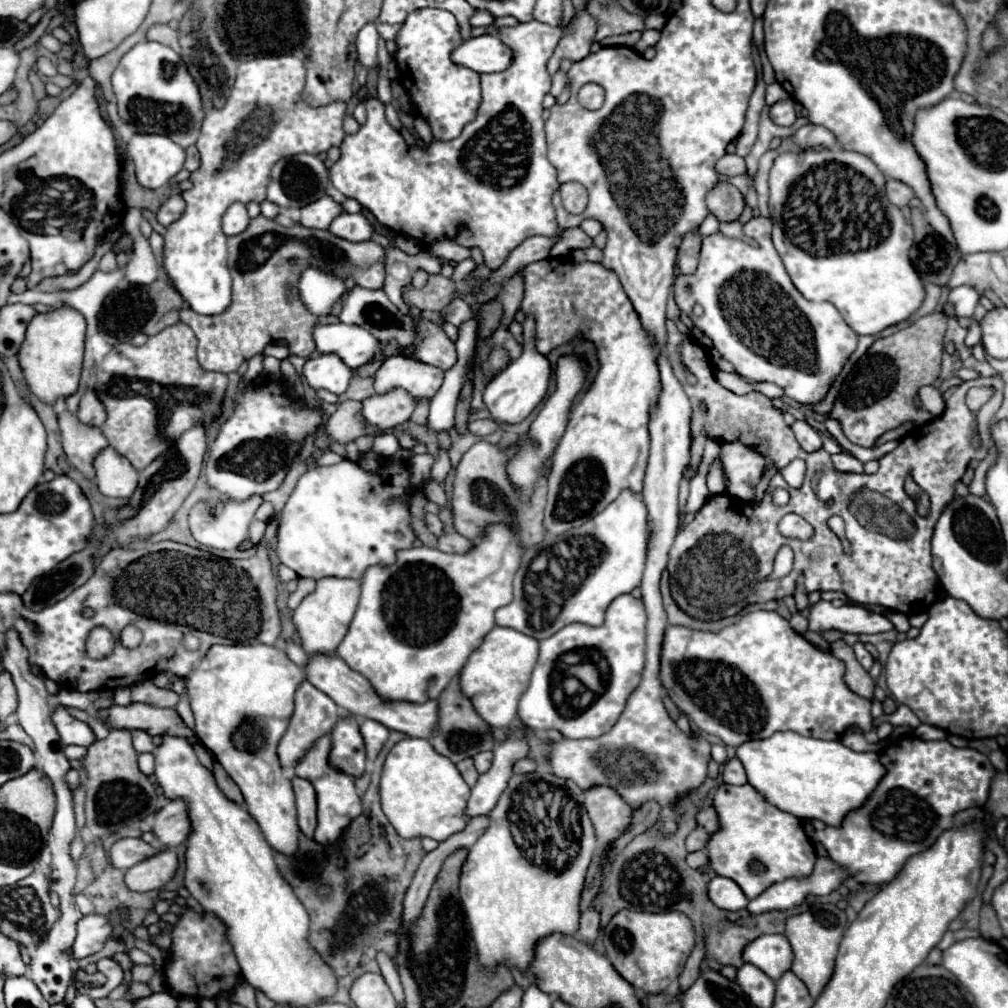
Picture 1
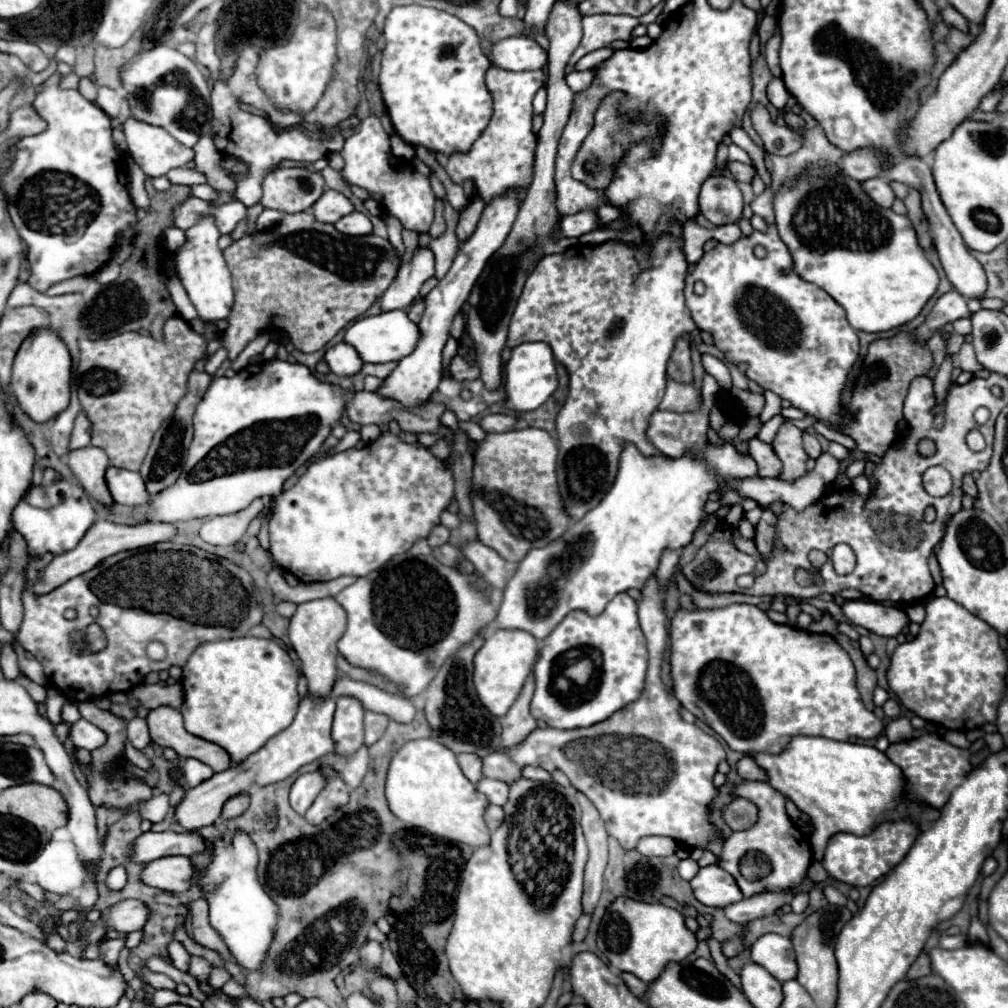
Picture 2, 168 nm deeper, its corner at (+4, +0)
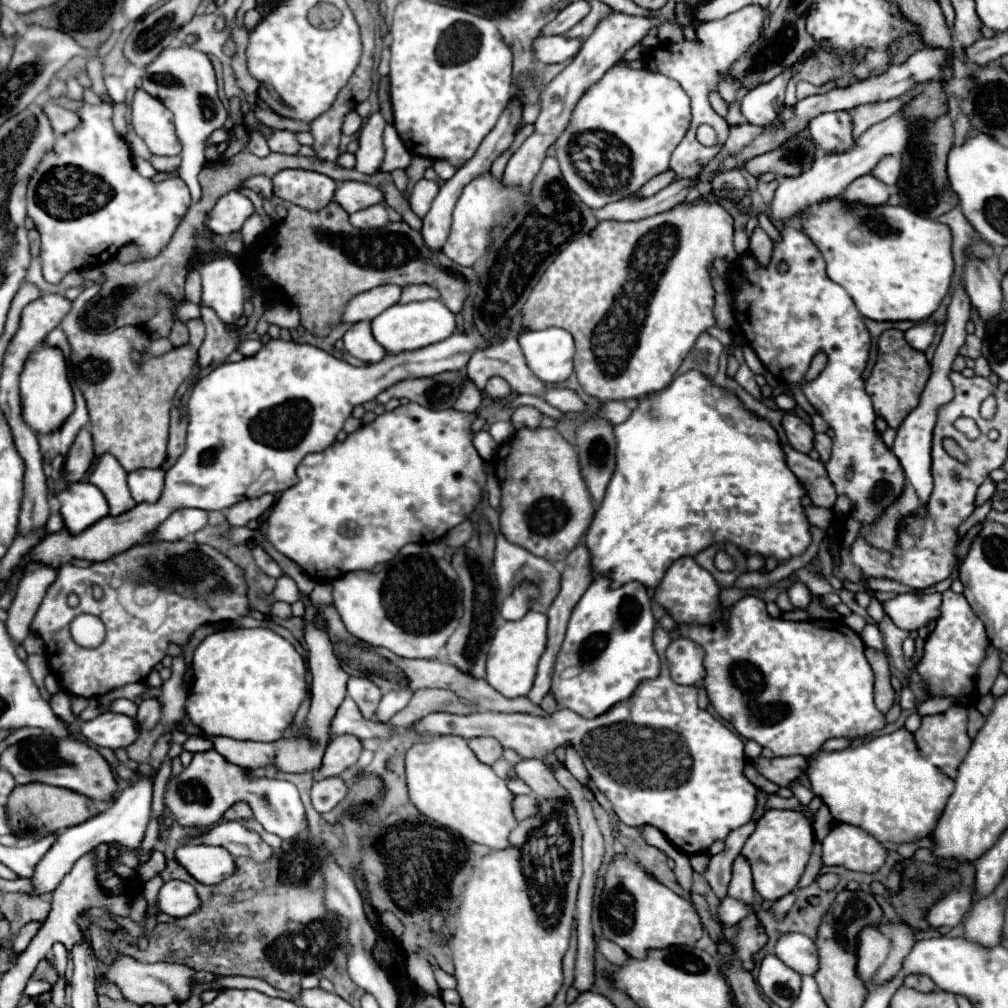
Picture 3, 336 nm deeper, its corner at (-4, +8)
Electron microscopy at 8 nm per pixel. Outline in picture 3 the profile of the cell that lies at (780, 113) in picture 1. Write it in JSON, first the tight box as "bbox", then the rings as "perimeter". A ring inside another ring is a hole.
{"bbox":[808,111,854,153],"perimeter":[[[848,111],[822,113],[812,119],[808,129],[814,143],[826,153],[844,153],[854,147],[852,115]]]}

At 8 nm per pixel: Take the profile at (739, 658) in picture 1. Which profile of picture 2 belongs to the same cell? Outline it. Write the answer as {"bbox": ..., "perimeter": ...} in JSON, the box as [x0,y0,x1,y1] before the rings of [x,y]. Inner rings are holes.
{"bbox":[670,605,884,753],"perimeter":[[[730,605],[730,607],[714,609],[714,611],[678,609],[670,623],[670,667],[672,667],[670,673],[672,673],[672,683],[674,683],[674,695],[682,703],[682,707],[688,709],[696,719],[704,721],[710,729],[714,729],[728,743],[730,749],[740,751],[740,753],[746,753],[746,751],[778,753],[780,747],[784,747],[794,735],[820,735],[834,741],[848,741],[850,737],[874,739],[884,729],[882,721],[862,705],[860,693],[856,691],[856,683],[854,683],[854,677],[856,677],[854,665],[848,659],[848,653],[834,641],[834,637],[808,633],[804,629],[794,629],[792,625],[778,625],[766,615],[766,611],[762,611],[756,605]]]}

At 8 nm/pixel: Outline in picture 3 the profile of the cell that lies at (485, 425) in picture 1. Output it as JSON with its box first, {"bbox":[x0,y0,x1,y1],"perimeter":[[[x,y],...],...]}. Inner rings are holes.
{"bbox":[512,407,542,429],"perimeter":[[[518,407],[516,413],[512,415],[512,425],[516,429],[528,427],[528,429],[538,429],[542,421],[542,413],[536,407]]]}

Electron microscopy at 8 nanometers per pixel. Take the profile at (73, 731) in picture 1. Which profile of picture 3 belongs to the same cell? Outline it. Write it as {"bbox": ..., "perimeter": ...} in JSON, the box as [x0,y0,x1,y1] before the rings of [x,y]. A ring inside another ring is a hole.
{"bbox":[80,711,140,747],"perimeter":[[[106,711],[98,715],[92,721],[86,721],[80,725],[80,733],[84,739],[98,747],[130,747],[138,735],[140,735],[140,725],[128,717],[128,715],[116,715],[112,711]]]}

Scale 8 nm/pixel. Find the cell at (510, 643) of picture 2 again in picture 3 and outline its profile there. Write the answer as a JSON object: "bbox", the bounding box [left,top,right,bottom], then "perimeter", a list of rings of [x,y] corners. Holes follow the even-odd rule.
{"bbox":[486,609,548,699],"perimeter":[[[530,609],[522,619],[506,621],[492,639],[486,661],[486,681],[492,687],[496,687],[496,691],[500,691],[504,697],[510,699],[528,695],[538,671],[538,661],[546,649],[548,641],[546,635],[548,635],[548,617],[540,611]]]}

